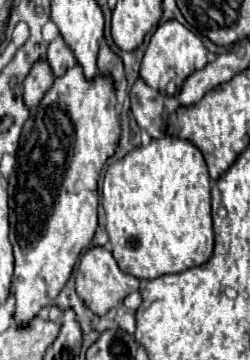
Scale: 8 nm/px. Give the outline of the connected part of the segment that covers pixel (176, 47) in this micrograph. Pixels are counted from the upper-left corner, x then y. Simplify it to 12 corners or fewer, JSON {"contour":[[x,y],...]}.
{"contour":[[176,20],[156,28],[140,78],[158,92],[208,64],[208,50]]}

